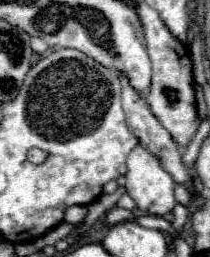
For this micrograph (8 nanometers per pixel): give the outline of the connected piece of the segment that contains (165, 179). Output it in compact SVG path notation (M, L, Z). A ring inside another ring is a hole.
M136 145L128 155L128 171L124 177L126 193L136 201L140 211L162 217L174 209L174 181L142 145Z

